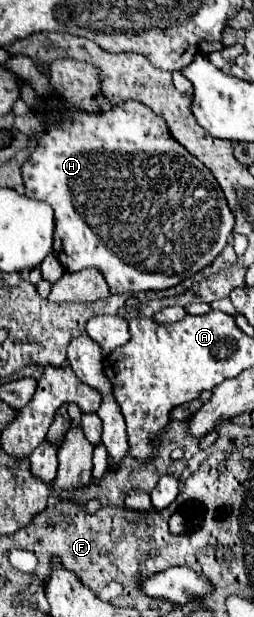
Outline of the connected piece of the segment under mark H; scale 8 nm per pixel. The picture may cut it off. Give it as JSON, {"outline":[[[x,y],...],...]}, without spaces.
{"outline":[[[100,96],[98,102],[104,108],[100,116],[76,112],[72,108],[68,108],[68,112],[64,112],[62,116],[54,116],[52,108],[46,100],[38,102],[38,110],[46,118],[46,132],[40,136],[40,144],[38,144],[36,152],[22,166],[22,180],[24,180],[26,196],[48,202],[52,206],[54,218],[56,218],[54,254],[62,262],[66,272],[80,272],[84,268],[96,268],[104,274],[112,294],[128,294],[128,292],[144,292],[144,290],[158,292],[158,290],[172,288],[172,286],[180,284],[182,280],[186,280],[188,276],[194,276],[196,272],[200,272],[224,250],[224,246],[228,244],[228,238],[232,234],[234,216],[226,204],[226,198],[224,198],[222,188],[218,186],[216,178],[212,178],[210,170],[170,136],[166,122],[158,114],[154,114],[148,106],[138,104],[138,102],[126,102],[124,106],[112,106],[104,96]]]}

